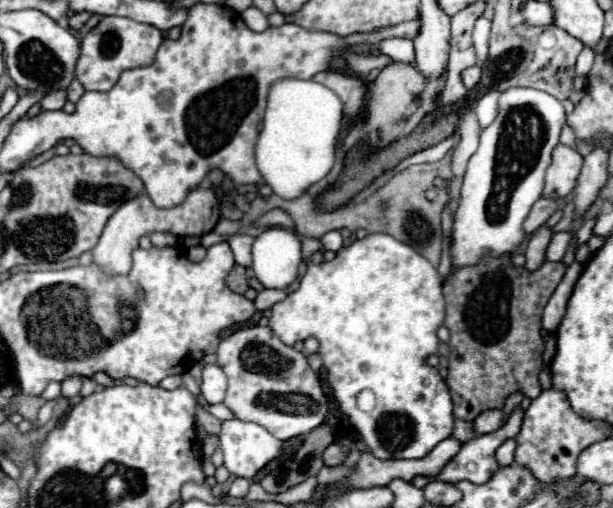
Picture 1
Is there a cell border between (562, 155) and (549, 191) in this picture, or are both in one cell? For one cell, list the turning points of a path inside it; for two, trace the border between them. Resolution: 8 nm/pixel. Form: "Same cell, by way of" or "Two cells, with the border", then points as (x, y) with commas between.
Same cell, by way of (558, 175)

